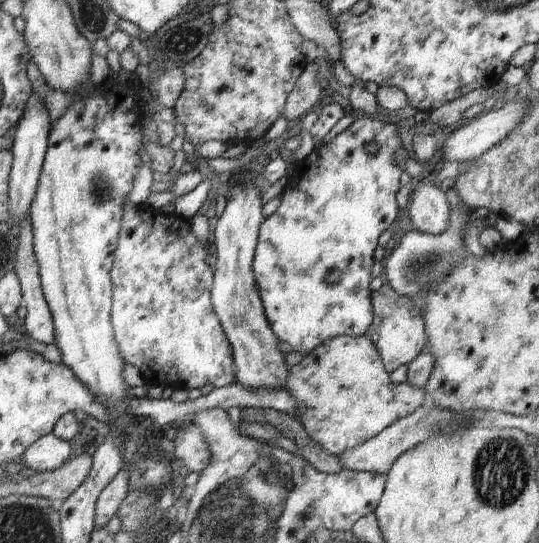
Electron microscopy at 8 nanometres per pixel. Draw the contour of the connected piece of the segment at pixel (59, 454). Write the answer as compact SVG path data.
M51 433L43 438L38 438L30 448L26 448L23 456L26 466L39 472L52 472L62 468L74 457L72 454L72 443L57 438Z

